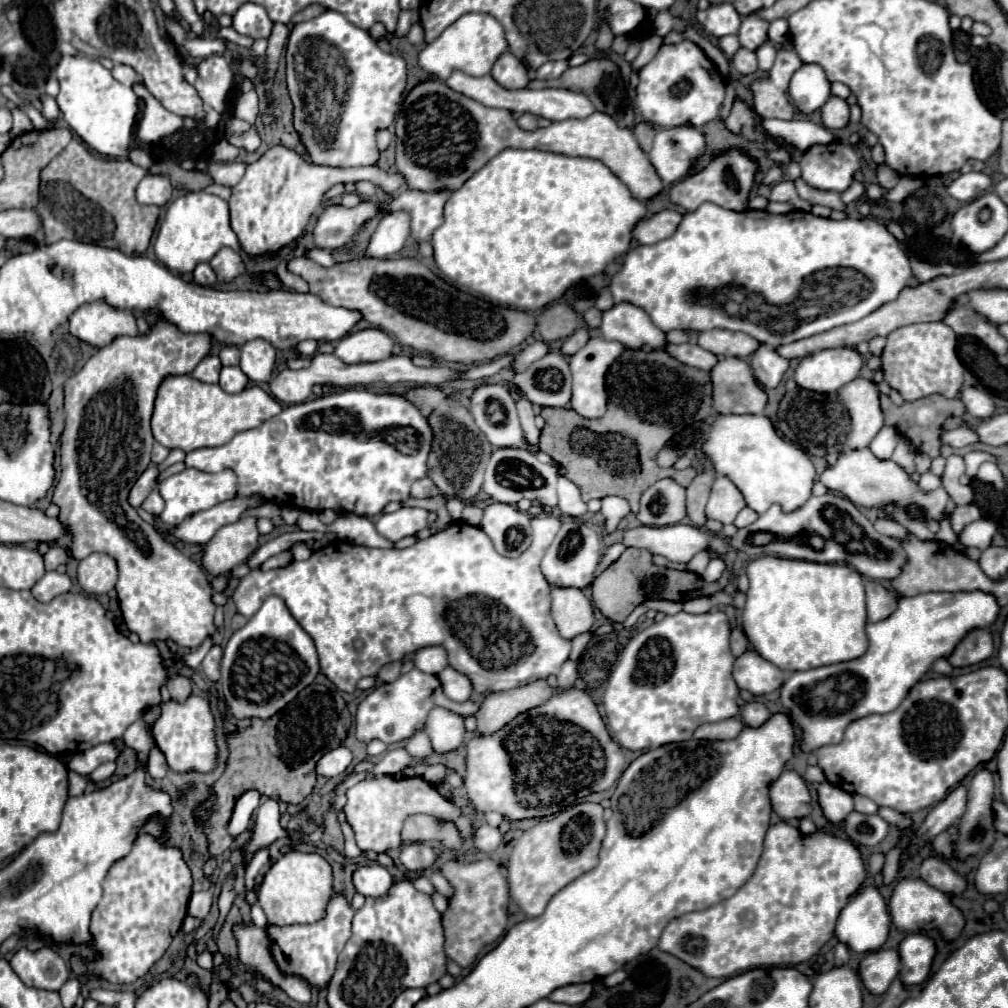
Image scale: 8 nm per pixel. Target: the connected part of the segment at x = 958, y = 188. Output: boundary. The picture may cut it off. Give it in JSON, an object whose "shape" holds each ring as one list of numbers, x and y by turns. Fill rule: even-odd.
{"shape":[[967,173,957,177,949,187,949,195,959,201,973,201,975,197,983,195,993,185,993,179,987,173]]}

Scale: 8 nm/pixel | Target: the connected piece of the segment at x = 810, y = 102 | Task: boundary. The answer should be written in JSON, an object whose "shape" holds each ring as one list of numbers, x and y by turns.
{"shape":[[803,65,797,69,789,81,789,97,803,115,821,109,831,97,831,83,825,71,817,65]]}

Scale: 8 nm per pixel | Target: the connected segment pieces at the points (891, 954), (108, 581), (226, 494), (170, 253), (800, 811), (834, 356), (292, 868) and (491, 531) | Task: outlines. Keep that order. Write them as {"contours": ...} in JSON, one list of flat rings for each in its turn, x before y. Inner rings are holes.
{"contours":[[[877,949,867,953,859,963,859,977,865,989,873,995,883,995,901,967,897,951]],[[91,553,77,567,77,581,89,595,109,593,117,583,117,563,105,553]],[[185,469,185,471,181,471,177,475,171,475,165,481,161,481,159,493,165,499,165,509,161,513,161,521,167,527,175,527,187,515,209,509,209,507,225,501,225,499,233,499,237,495,237,477,233,475,233,471,203,473,199,469]],[[191,191,177,197,165,215,163,225,159,227,159,235,155,241,155,255,157,259,171,271,177,273,191,273,199,263,211,261,221,247,231,247,241,251,237,235,229,225,229,207,227,203,205,191]],[[783,771,769,791,773,811,783,819,801,819,811,811,811,795,801,775,795,771]],[[853,347,825,349,799,361,793,379,799,387,815,393,837,393,845,383,859,377,863,357]],[[291,851,277,859,277,863,265,875,259,889,259,905,267,915,269,925,295,925,315,923,325,917,327,903,333,895,333,871,331,865,317,853]],[[491,503,485,509,481,529,491,537,497,553,501,553,505,557,519,557,531,545,531,515,525,513,525,511,519,511,515,505]]]}

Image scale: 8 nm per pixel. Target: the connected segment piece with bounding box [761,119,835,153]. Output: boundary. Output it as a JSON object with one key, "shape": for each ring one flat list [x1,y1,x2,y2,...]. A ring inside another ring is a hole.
{"shape":[[763,119,763,129,773,135,785,139,787,145,793,145,797,151,807,151,811,145,817,143,831,143,835,141,833,131,813,121,783,121,783,119]]}

